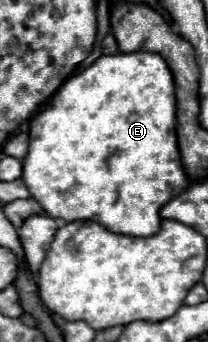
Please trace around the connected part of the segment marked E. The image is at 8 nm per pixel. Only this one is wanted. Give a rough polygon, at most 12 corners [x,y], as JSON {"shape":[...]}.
{"shape":[[102,55],[30,121],[42,209],[150,237],[188,189],[176,89]]}

